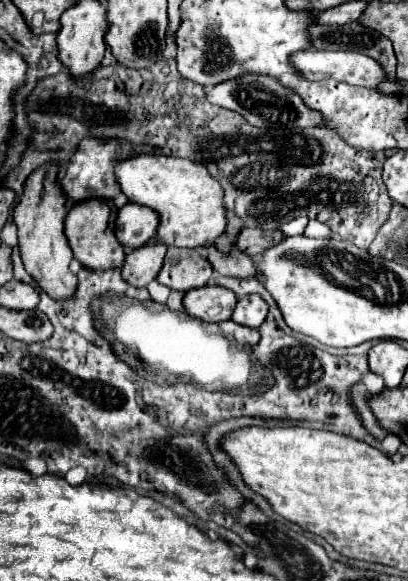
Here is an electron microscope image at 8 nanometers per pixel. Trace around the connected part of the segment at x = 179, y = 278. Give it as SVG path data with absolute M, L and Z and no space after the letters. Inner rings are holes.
M169 248L165 264L157 274L157 282L169 286L171 290L193 290L209 282L213 274L211 264L197 248Z

